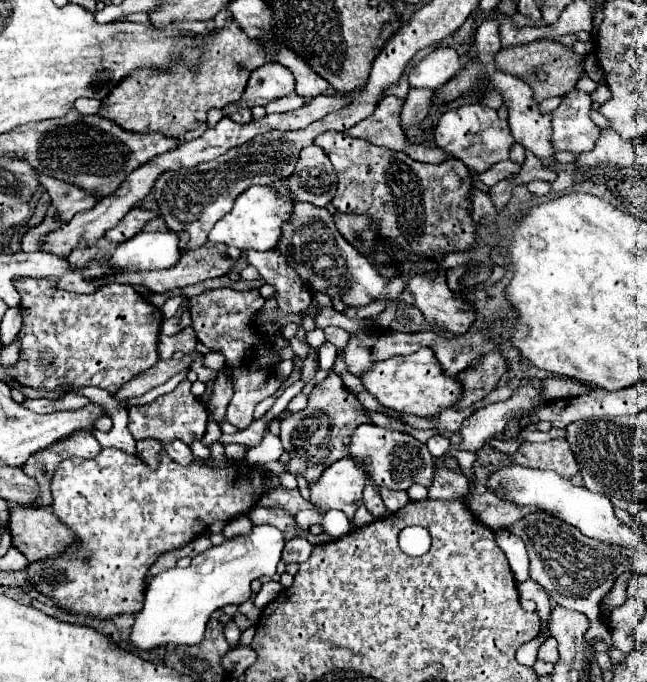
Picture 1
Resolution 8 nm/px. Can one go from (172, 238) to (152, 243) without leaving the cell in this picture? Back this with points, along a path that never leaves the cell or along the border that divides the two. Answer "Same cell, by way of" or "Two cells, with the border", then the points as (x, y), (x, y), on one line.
Same cell, by way of (162, 244)

